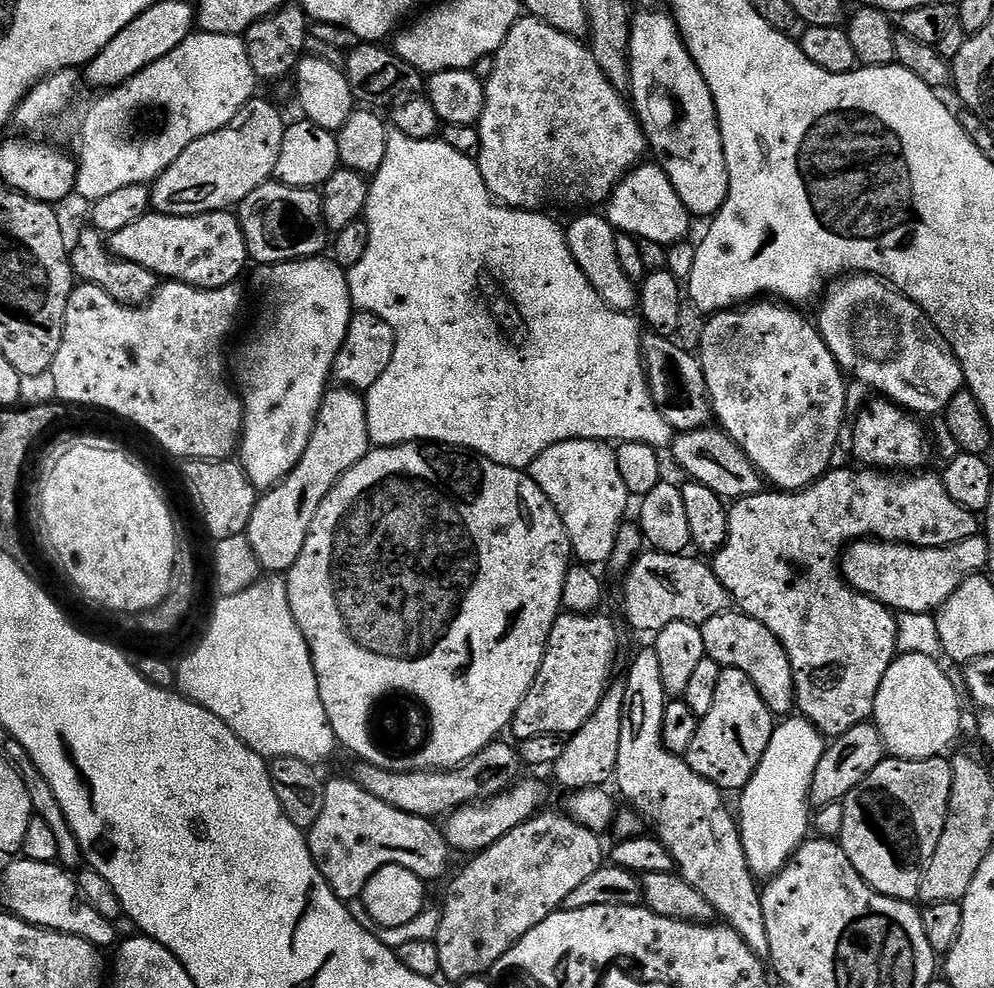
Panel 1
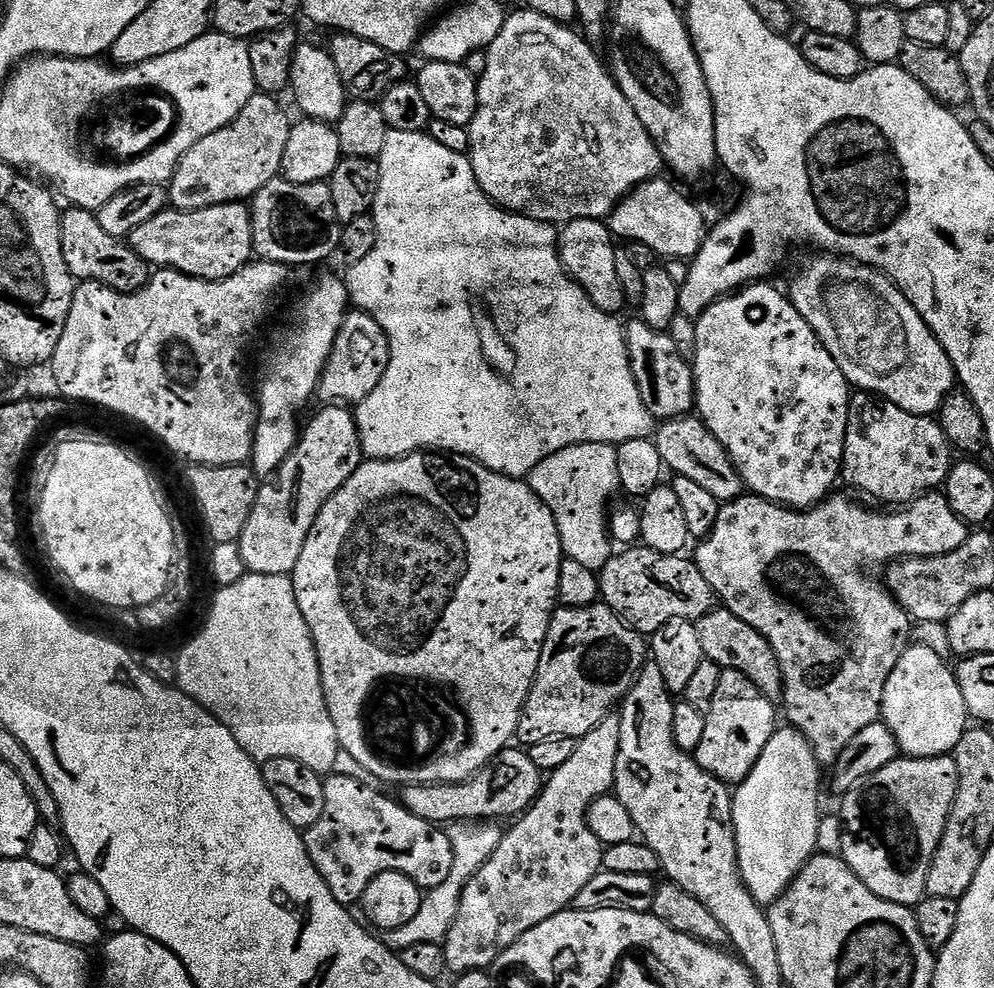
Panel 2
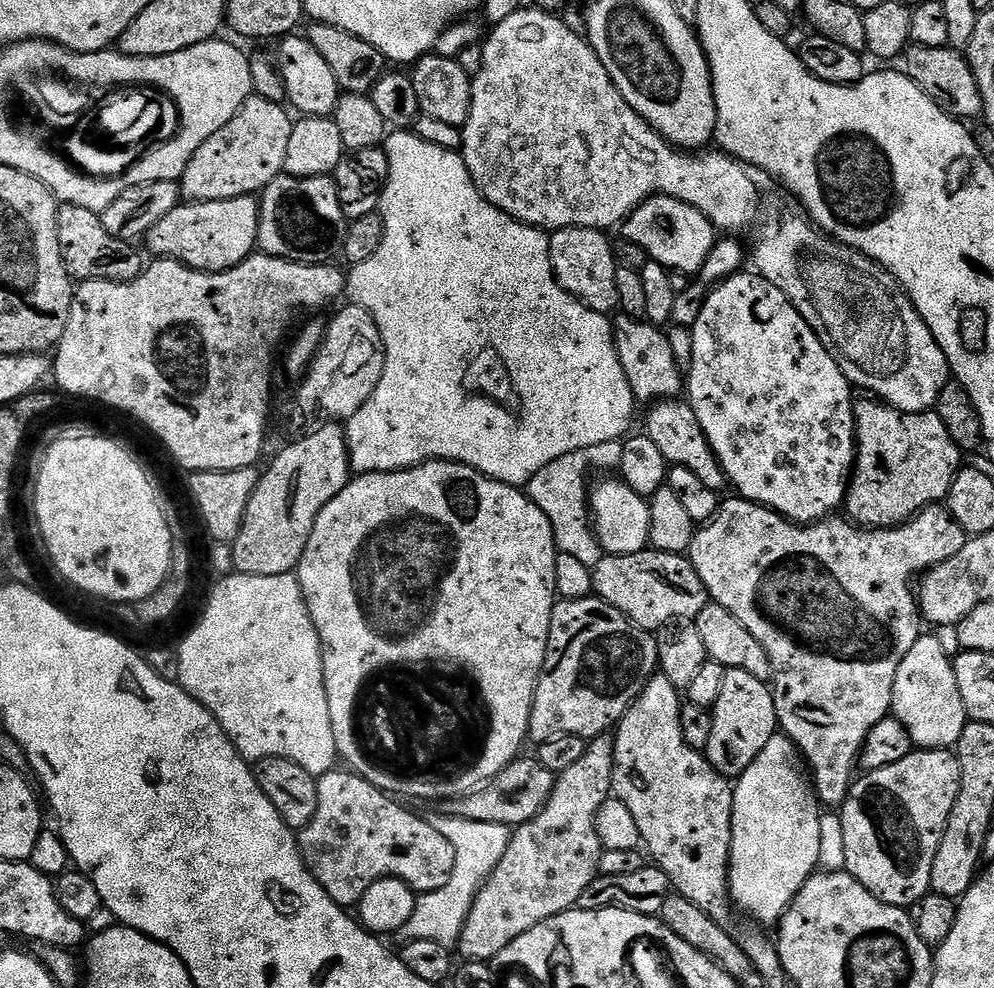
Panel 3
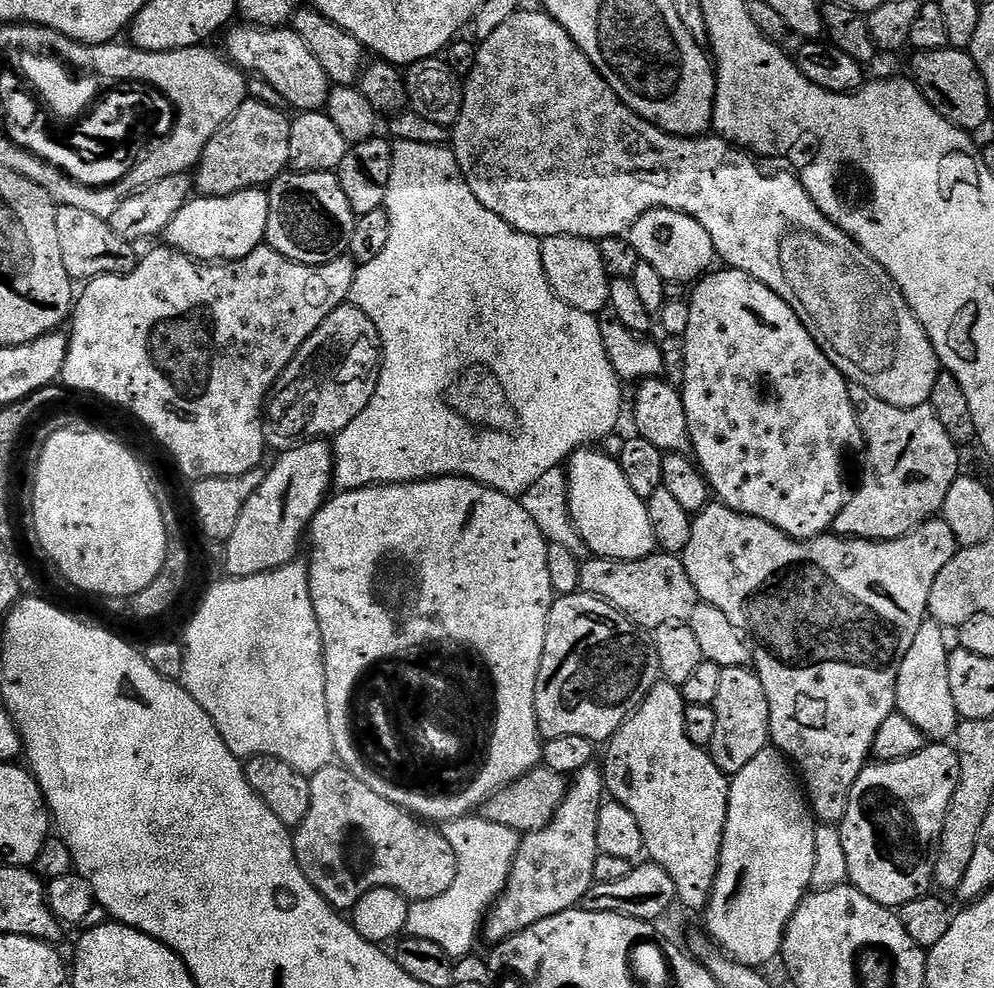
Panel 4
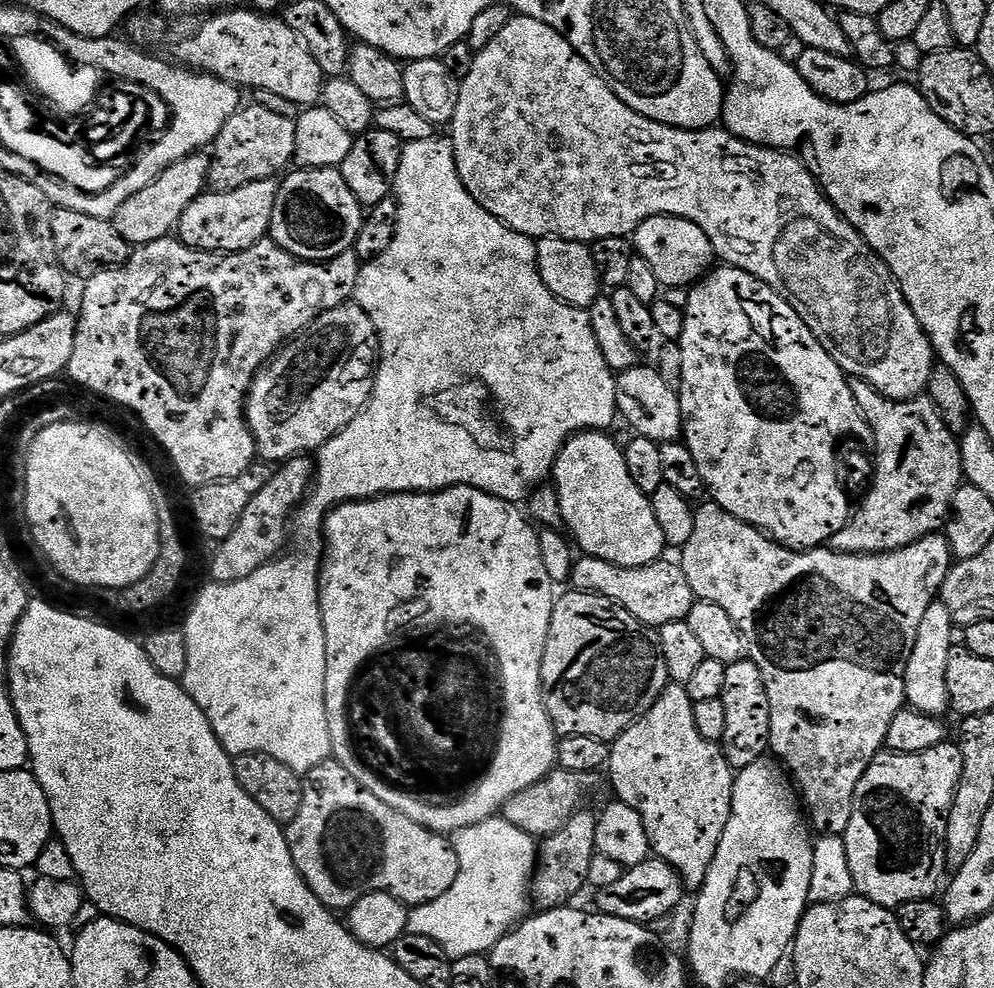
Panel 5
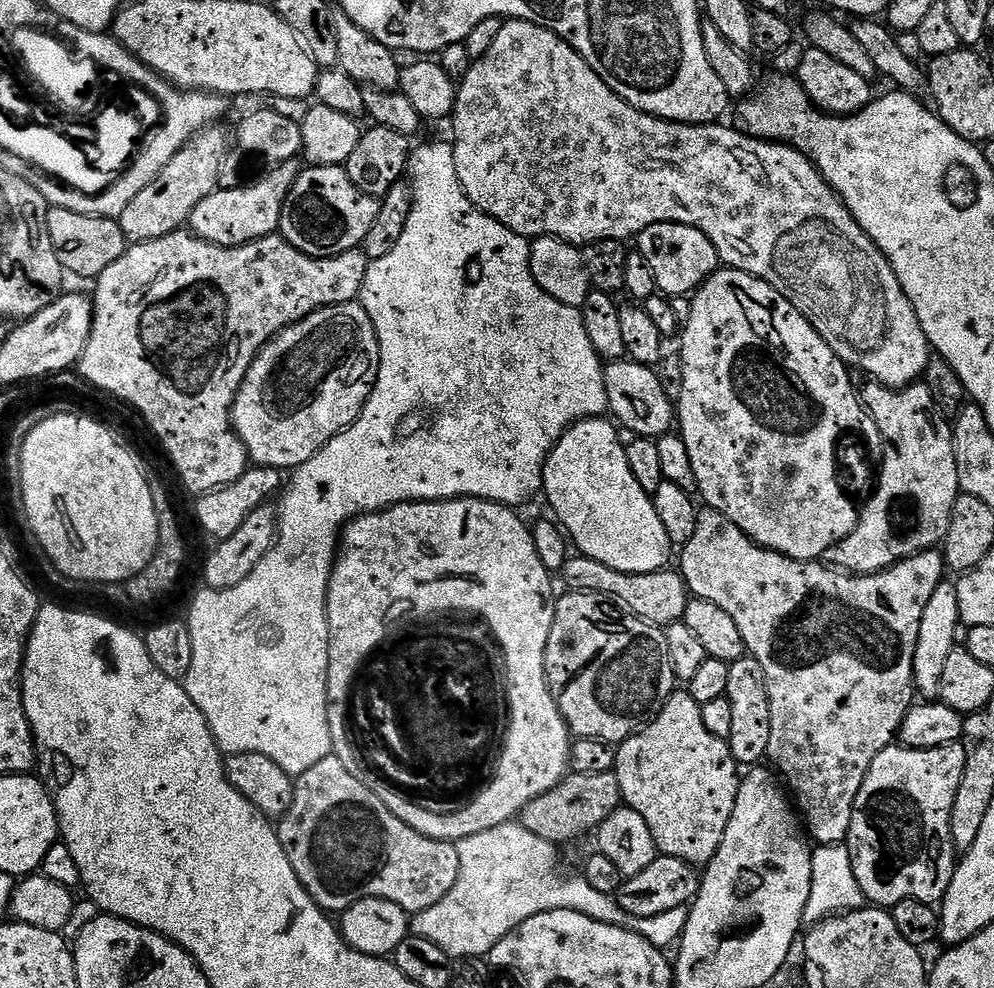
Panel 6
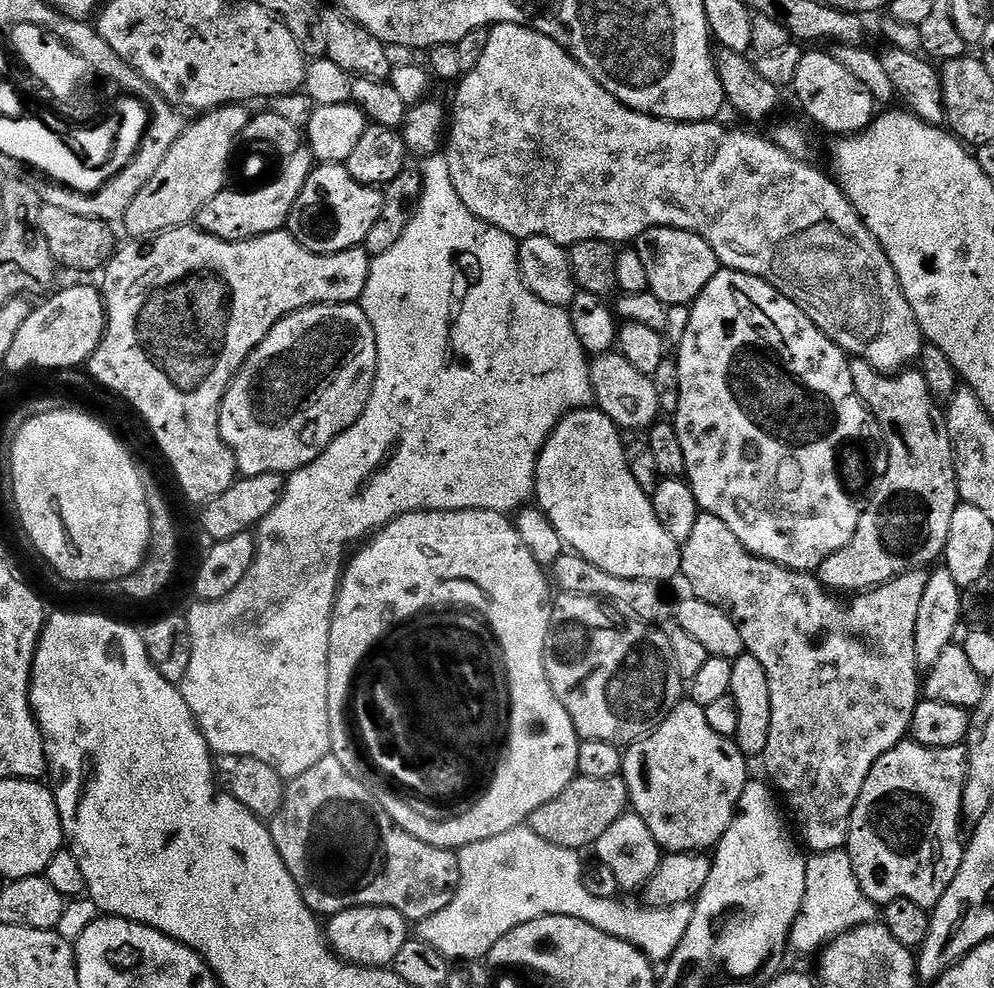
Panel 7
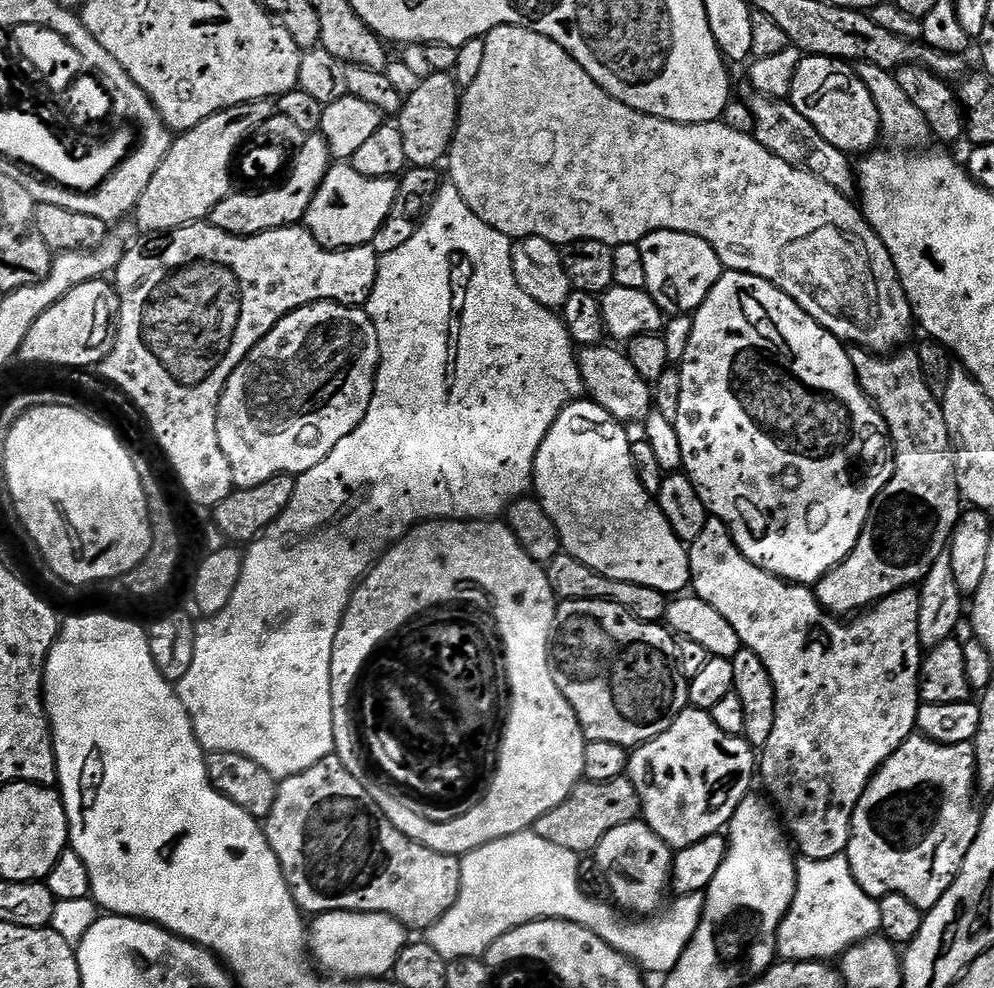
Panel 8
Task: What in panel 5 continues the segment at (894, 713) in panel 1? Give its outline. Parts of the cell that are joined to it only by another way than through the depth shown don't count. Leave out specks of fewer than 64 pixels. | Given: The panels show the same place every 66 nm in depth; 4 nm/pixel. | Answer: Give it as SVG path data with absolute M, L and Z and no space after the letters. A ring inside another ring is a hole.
M934 603L922 617L922 626L918 626L918 638L914 642L914 650L910 654L910 662L906 666L904 681L907 707L927 716L943 717L949 711L948 691L946 690L946 662L950 662L950 654L954 650L952 644L954 625L950 610L942 603Z

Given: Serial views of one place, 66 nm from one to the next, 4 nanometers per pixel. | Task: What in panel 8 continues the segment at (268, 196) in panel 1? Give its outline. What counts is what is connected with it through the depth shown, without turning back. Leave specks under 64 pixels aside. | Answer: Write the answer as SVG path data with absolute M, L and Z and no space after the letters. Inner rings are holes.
M336 162L329 167L326 178L322 178L314 198L310 198L302 224L323 248L363 248L371 245L374 234L378 234L382 222L386 222L397 194L398 183L395 179L366 178L358 174L358 170L354 170L351 163Z

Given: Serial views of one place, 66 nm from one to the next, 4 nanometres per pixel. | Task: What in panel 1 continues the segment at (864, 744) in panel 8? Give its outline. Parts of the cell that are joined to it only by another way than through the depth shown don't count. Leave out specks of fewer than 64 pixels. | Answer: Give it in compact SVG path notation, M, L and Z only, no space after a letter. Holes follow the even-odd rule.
M836 466L814 481L809 488L801 488L798 492L761 490L758 494L735 501L728 510L730 534L726 534L726 542L722 546L722 550L718 550L710 560L718 582L722 582L722 586L726 586L731 603L745 616L762 622L762 626L766 626L766 630L770 630L770 634L774 634L774 638L778 638L778 642L782 642L792 663L792 673L796 683L796 708L799 715L811 722L819 732L823 732L828 738L846 734L851 728L865 723L871 717L874 710L874 698L878 698L878 686L882 686L882 678L886 678L886 670L890 670L892 661L896 659L900 644L900 625L893 609L887 608L885 604L874 598L855 592L853 588L848 587L844 580L844 573L840 571L839 563L844 555L845 547L858 540L875 538L890 544L913 544L916 548L945 548L975 536L978 532L978 528L976 528L977 513L967 512L965 508L958 506L958 502L954 502L954 498L950 498L943 479L939 475L889 474L884 470L860 471L864 472L855 472L852 468Z

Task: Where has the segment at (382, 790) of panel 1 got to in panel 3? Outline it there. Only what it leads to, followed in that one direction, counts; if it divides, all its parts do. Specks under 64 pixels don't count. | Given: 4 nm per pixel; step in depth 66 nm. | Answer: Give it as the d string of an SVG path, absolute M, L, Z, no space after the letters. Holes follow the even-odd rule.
M517 758L514 762L510 762L506 770L502 770L489 784L477 788L475 792L449 799L447 815L470 818L470 822L505 824L510 830L515 830L533 820L546 806L556 785L557 773L546 770L546 766L542 766L535 758L524 759Z

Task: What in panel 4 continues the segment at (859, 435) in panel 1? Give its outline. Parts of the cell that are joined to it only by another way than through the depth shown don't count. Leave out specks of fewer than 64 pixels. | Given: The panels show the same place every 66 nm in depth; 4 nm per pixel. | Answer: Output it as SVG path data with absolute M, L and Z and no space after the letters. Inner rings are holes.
M849 383L848 393L856 407L862 448L868 451L864 477L856 493L844 501L844 509L831 531L854 540L893 540L910 534L944 510L946 493L961 475L961 449L946 434L931 403L917 408L890 406L866 386Z

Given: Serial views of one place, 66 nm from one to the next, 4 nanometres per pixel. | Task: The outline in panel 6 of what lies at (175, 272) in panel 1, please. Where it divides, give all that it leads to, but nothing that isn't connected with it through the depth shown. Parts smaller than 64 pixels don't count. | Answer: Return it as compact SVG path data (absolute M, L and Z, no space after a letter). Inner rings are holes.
M299 159L287 160L269 167L267 171L264 180L258 181L257 184L248 184L245 188L217 187L216 191L202 198L202 202L194 206L194 214L190 214L187 222L192 235L223 248L237 248L264 236L273 235L280 226L282 202L286 202L290 186L294 186L294 182L300 177L302 164Z

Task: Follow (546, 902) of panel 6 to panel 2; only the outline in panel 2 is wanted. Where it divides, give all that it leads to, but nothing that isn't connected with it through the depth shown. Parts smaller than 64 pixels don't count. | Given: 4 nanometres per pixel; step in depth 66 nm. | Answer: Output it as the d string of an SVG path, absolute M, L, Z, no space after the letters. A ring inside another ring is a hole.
M457 822L447 829L450 842L454 846L454 867L451 868L450 874L442 881L442 886L434 886L423 893L420 901L418 914L406 922L406 926L389 928L383 933L382 939L384 945L391 952L400 953L406 950L406 946L415 946L417 942L434 942L439 944L446 938L454 918L458 914L458 902L462 898L462 890L474 874L494 854L498 846L502 832L495 823L492 822Z

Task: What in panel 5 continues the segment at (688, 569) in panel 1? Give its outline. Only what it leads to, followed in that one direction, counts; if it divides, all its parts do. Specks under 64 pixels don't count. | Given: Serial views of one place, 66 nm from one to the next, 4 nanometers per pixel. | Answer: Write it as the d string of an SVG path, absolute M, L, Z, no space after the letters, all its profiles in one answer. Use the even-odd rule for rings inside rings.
M581 555L573 563L570 584L575 591L604 596L652 630L658 630L663 624L670 622L687 621L690 610L697 601L679 563L672 561L671 564L668 558L655 560L646 566L623 568L593 556Z

